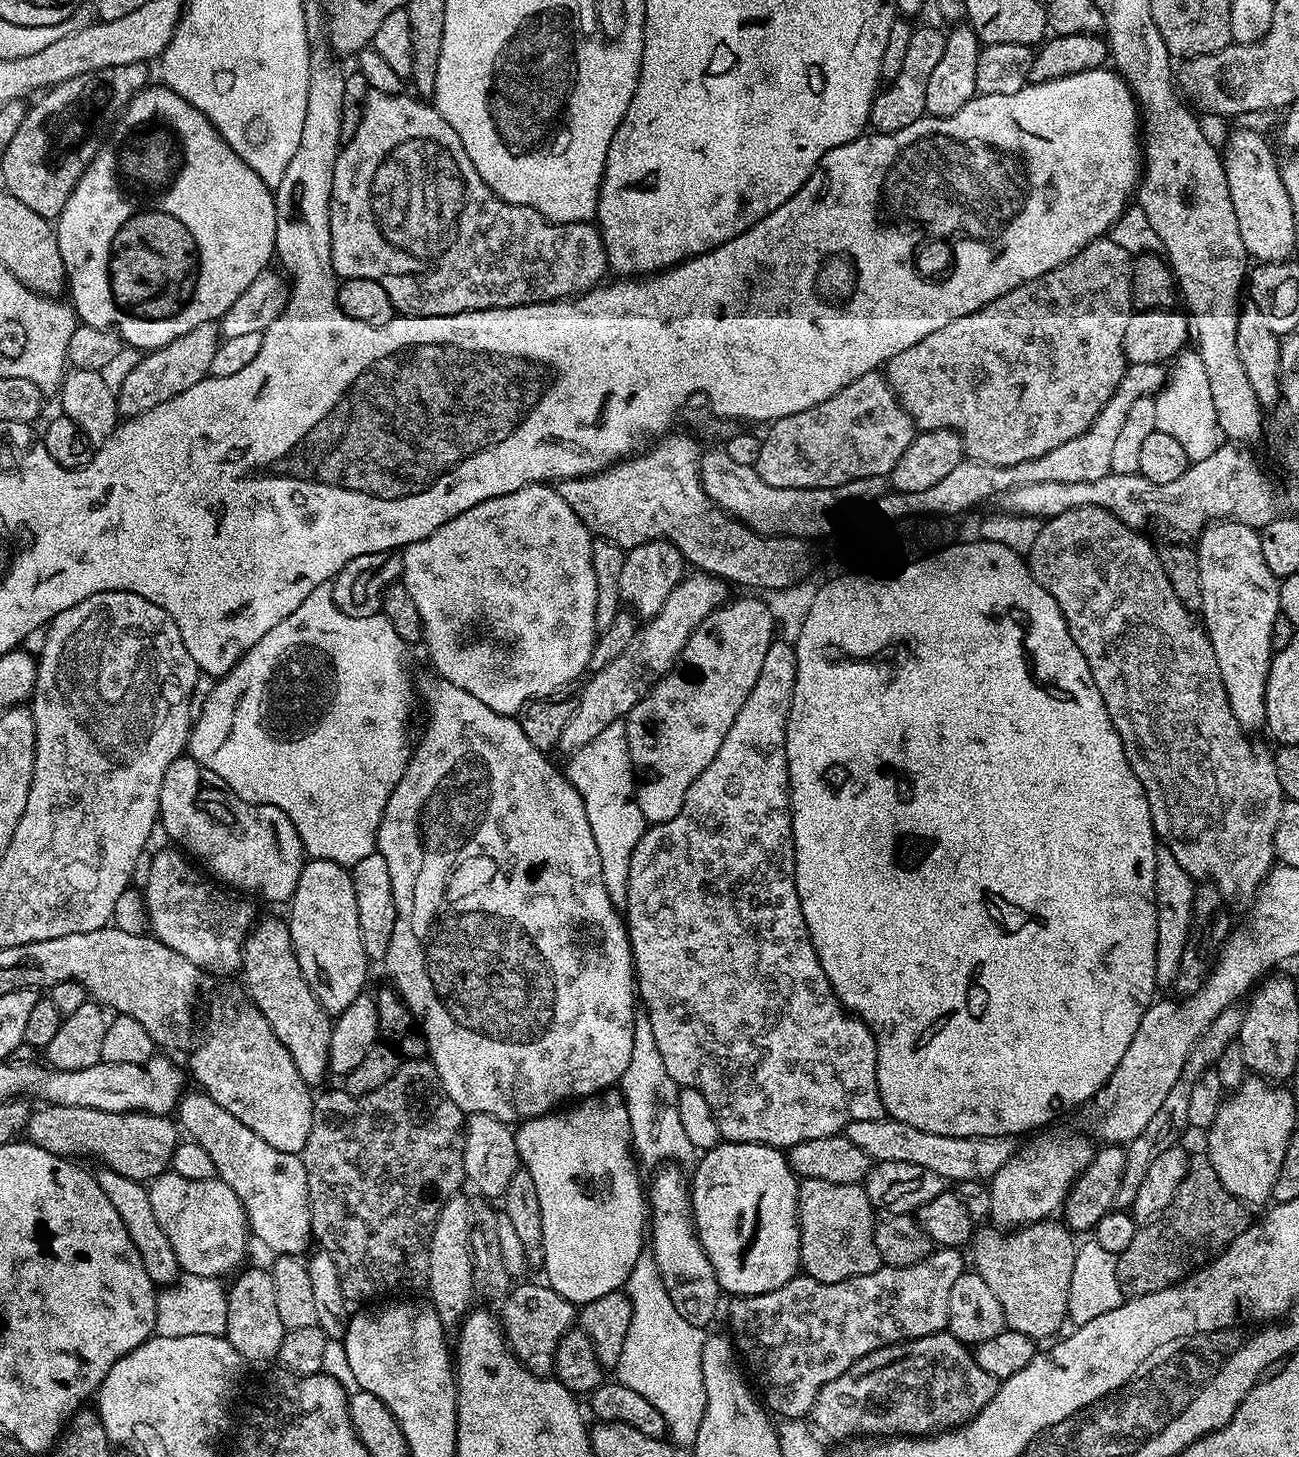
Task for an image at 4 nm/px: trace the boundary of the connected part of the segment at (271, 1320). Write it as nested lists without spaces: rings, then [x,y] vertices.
[[[245,1267],[235,1277],[237,1280],[233,1282],[232,1288],[230,1284],[227,1289],[226,1335],[234,1346],[234,1350],[245,1362],[252,1362],[252,1360],[275,1361],[280,1355],[282,1338],[286,1330],[282,1326],[282,1321],[278,1319],[274,1278],[267,1267],[247,1268]]]

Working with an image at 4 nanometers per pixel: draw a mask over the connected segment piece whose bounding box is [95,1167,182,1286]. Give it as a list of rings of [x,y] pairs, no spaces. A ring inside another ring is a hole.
[[[101,1167],[99,1171],[95,1173],[98,1186],[102,1186],[102,1194],[110,1198],[110,1206],[118,1210],[118,1218],[122,1218],[122,1226],[126,1226],[126,1234],[130,1234],[130,1242],[138,1246],[146,1274],[150,1274],[153,1284],[157,1286],[175,1285],[181,1279],[182,1269],[174,1254],[174,1246],[170,1246],[170,1238],[166,1238],[162,1226],[158,1226],[158,1218],[154,1218],[147,1187],[141,1181],[126,1178],[109,1168]]]

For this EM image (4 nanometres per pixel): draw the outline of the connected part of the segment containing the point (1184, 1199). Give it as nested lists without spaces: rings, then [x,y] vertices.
[[[1193,1155],[1188,1162],[1186,1178],[1182,1178],[1182,1186],[1178,1186],[1166,1210],[1156,1220],[1137,1227],[1134,1242],[1117,1256],[1117,1280],[1123,1295],[1131,1298],[1154,1294],[1181,1283],[1248,1229],[1248,1212],[1246,1205],[1218,1182],[1218,1174],[1214,1174],[1214,1166],[1207,1155]]]

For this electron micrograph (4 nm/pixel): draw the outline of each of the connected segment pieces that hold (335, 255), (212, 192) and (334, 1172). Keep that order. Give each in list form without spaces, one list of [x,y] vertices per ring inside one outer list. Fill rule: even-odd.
[[[369,91],[362,122],[354,132],[349,144],[343,145],[336,156],[334,166],[334,182],[330,194],[330,250],[332,265],[337,277],[344,280],[354,278],[370,278],[390,294],[390,302],[397,313],[405,316],[453,316],[463,312],[481,312],[487,308],[513,308],[523,304],[548,304],[551,300],[562,300],[575,297],[577,294],[592,291],[605,279],[604,272],[609,271],[608,252],[600,237],[600,229],[595,223],[556,224],[548,220],[538,210],[521,204],[511,204],[494,194],[486,182],[478,174],[474,162],[470,162],[470,154],[466,154],[466,146],[462,146],[462,138],[454,134],[450,122],[439,118],[428,120],[430,108],[423,99],[409,94],[393,94],[390,92]]]
[[[163,86],[152,87],[141,88],[126,105],[126,110],[120,113],[106,143],[74,186],[62,214],[54,224],[58,250],[64,263],[66,288],[69,293],[72,291],[70,303],[79,323],[111,329],[127,347],[137,350],[162,348],[176,338],[190,334],[198,326],[219,321],[226,310],[230,310],[230,306],[234,306],[234,302],[246,294],[246,286],[250,286],[250,282],[254,282],[254,278],[258,278],[258,274],[265,272],[271,265],[268,263],[274,260],[276,250],[276,197],[273,189],[268,187],[265,180],[258,178],[258,174],[254,174],[254,170],[250,170],[250,166],[246,166],[238,154],[234,154],[232,147],[221,138],[220,132],[200,111],[190,106],[186,98]]]
[[[402,1066],[378,1090],[366,1093],[359,1098],[346,1098],[343,1091],[324,1092],[312,1101],[312,1125],[310,1138],[306,1138],[306,1146],[302,1159],[306,1166],[306,1186],[308,1187],[308,1201],[312,1215],[312,1234],[315,1243],[323,1251],[334,1258],[334,1266],[338,1270],[338,1278],[342,1284],[342,1294],[349,1302],[376,1302],[381,1298],[392,1298],[395,1292],[408,1292],[411,1288],[423,1289],[428,1282],[430,1270],[430,1238],[436,1225],[438,1214],[442,1206],[452,1196],[465,1187],[464,1175],[464,1126],[466,1113],[446,1094],[440,1081],[440,1075],[431,1066]]]

